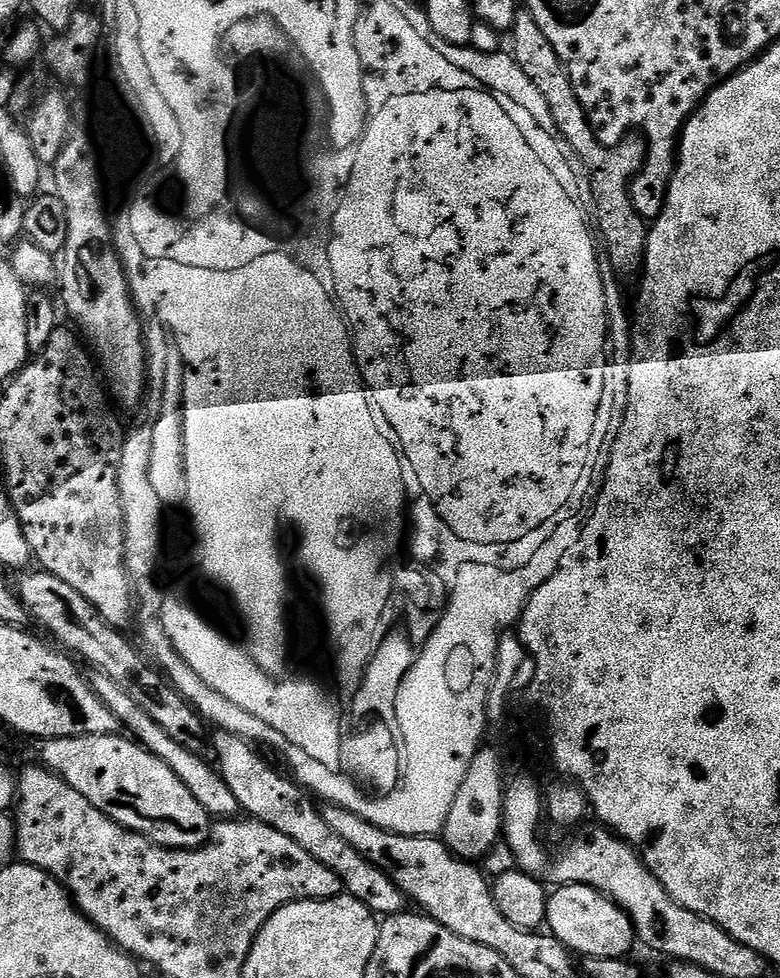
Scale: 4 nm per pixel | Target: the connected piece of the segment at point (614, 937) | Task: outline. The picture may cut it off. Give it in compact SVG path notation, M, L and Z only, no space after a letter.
M565 884L557 887L549 895L546 928L551 935L557 936L567 946L569 952L573 954L581 952L581 957L584 958L590 956L594 958L624 958L629 955L628 951L631 950L632 943L635 945L638 940L631 918L619 906L612 903L602 893L595 892L594 889L581 884Z

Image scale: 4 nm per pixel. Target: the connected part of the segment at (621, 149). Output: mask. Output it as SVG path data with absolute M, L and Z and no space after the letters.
M517 11L516 23L510 35L512 35L510 52L520 68L523 79L532 80L533 86L536 87L535 91L546 98L555 118L556 128L565 145L575 153L578 160L580 155L579 163L590 173L590 178L592 174L592 200L596 203L594 224L598 232L600 227L600 232L604 235L602 248L603 251L604 248L608 251L608 260L612 263L613 270L620 276L639 277L644 266L649 225L646 220L644 224L643 218L640 217L641 209L632 200L632 182L637 179L639 172L636 171L644 164L645 145L639 139L638 141L629 139L619 144L617 148L608 148L596 138L596 130L572 89L572 81L564 70L564 64L558 58L554 46L550 46L550 38L542 34L542 26L534 22L529 12Z

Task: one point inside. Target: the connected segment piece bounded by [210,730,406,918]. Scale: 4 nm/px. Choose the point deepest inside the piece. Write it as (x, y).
(264, 794)

